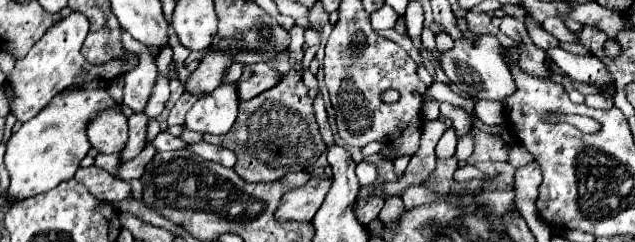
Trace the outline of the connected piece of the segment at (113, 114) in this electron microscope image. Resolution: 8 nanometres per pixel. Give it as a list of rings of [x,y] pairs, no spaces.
[[[121,108],[101,110],[87,126],[87,138],[101,154],[119,154],[127,142],[127,118]]]

